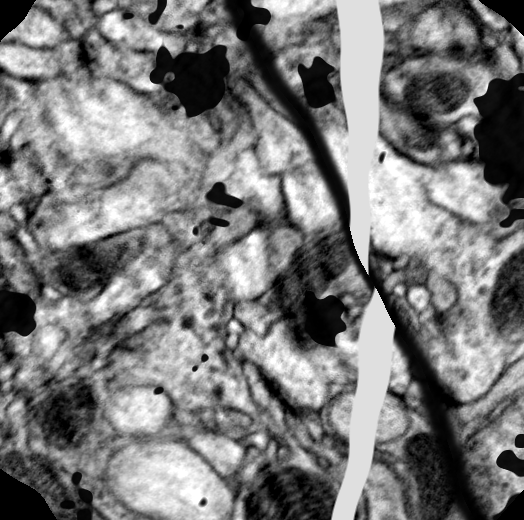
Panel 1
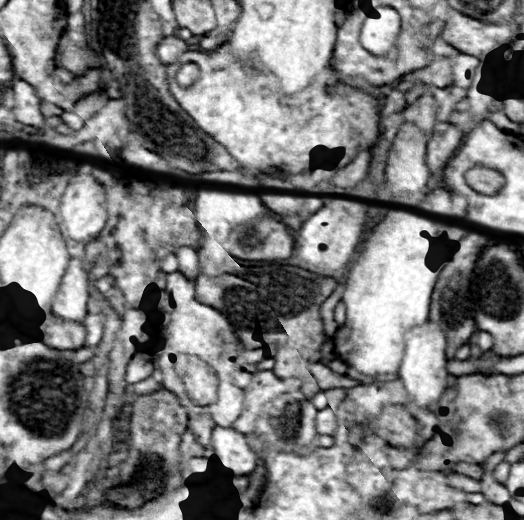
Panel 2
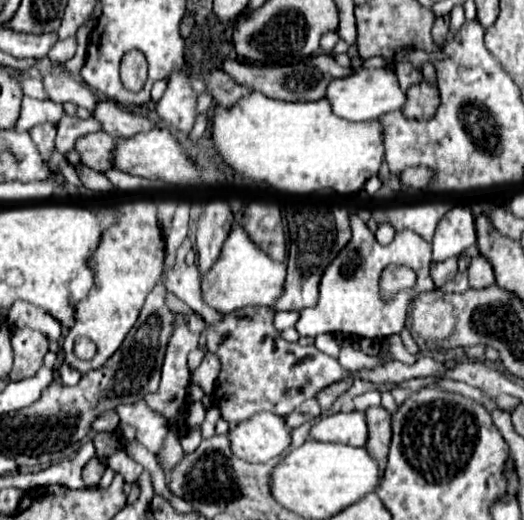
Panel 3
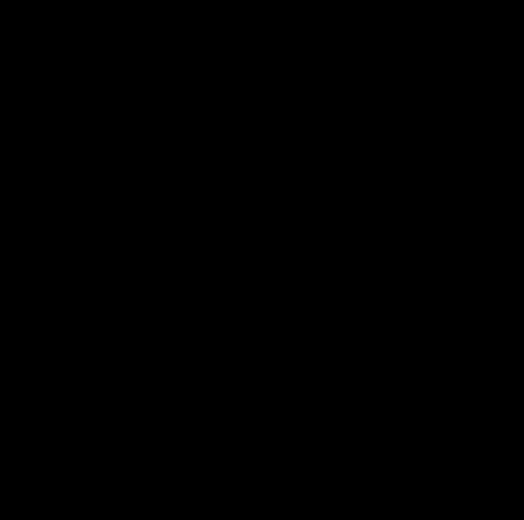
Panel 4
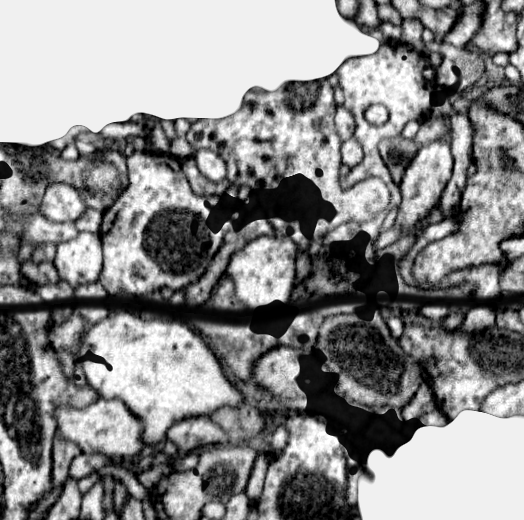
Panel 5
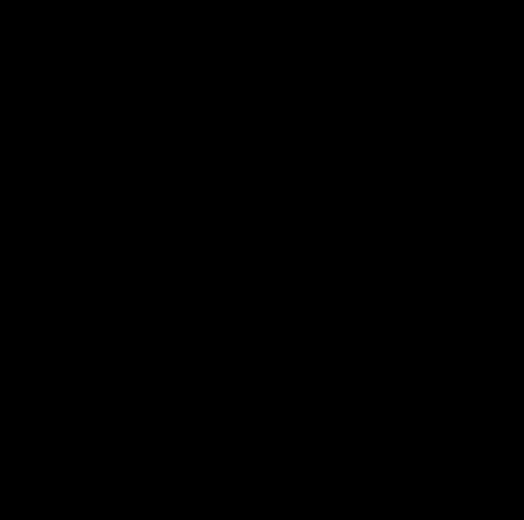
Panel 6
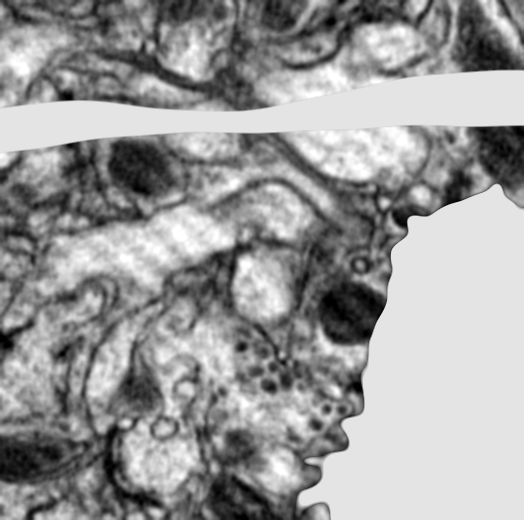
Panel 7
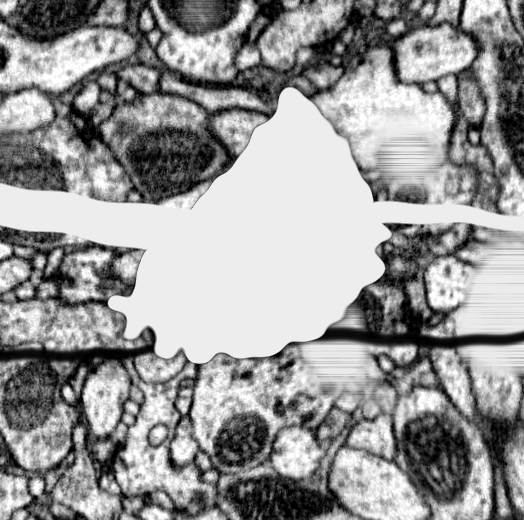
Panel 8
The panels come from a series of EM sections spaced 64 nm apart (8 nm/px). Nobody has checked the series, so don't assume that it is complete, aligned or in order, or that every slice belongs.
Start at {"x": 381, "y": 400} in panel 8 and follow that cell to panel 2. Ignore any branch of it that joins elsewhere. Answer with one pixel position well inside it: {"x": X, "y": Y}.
{"x": 63, "y": 335}

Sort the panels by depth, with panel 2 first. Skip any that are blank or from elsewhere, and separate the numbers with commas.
2, 3, 1, 7, 5, 8

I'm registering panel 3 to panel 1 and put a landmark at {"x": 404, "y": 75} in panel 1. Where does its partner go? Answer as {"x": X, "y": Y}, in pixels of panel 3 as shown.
{"x": 249, "y": 40}

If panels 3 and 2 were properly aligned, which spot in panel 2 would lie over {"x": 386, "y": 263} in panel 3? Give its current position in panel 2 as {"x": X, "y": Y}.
{"x": 220, "y": 378}

